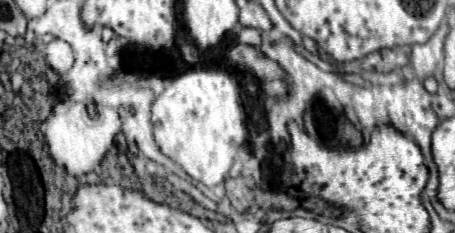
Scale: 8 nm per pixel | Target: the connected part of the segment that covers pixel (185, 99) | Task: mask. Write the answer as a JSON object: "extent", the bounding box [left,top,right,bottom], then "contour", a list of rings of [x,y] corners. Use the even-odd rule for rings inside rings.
{"extent":[152,68,248,188],"contour":[[[190,68],[170,80],[152,104],[152,126],[160,150],[208,188],[226,182],[238,148],[248,140],[238,82],[224,70]]]}

